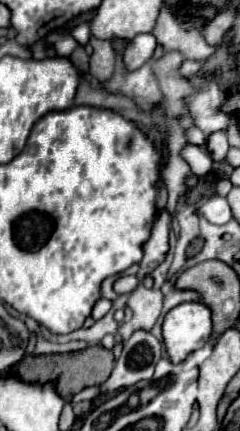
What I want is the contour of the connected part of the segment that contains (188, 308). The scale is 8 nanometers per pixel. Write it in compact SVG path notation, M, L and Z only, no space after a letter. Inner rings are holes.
M183 302L163 320L163 342L171 362L185 360L193 350L207 344L213 332L211 310L203 302Z

